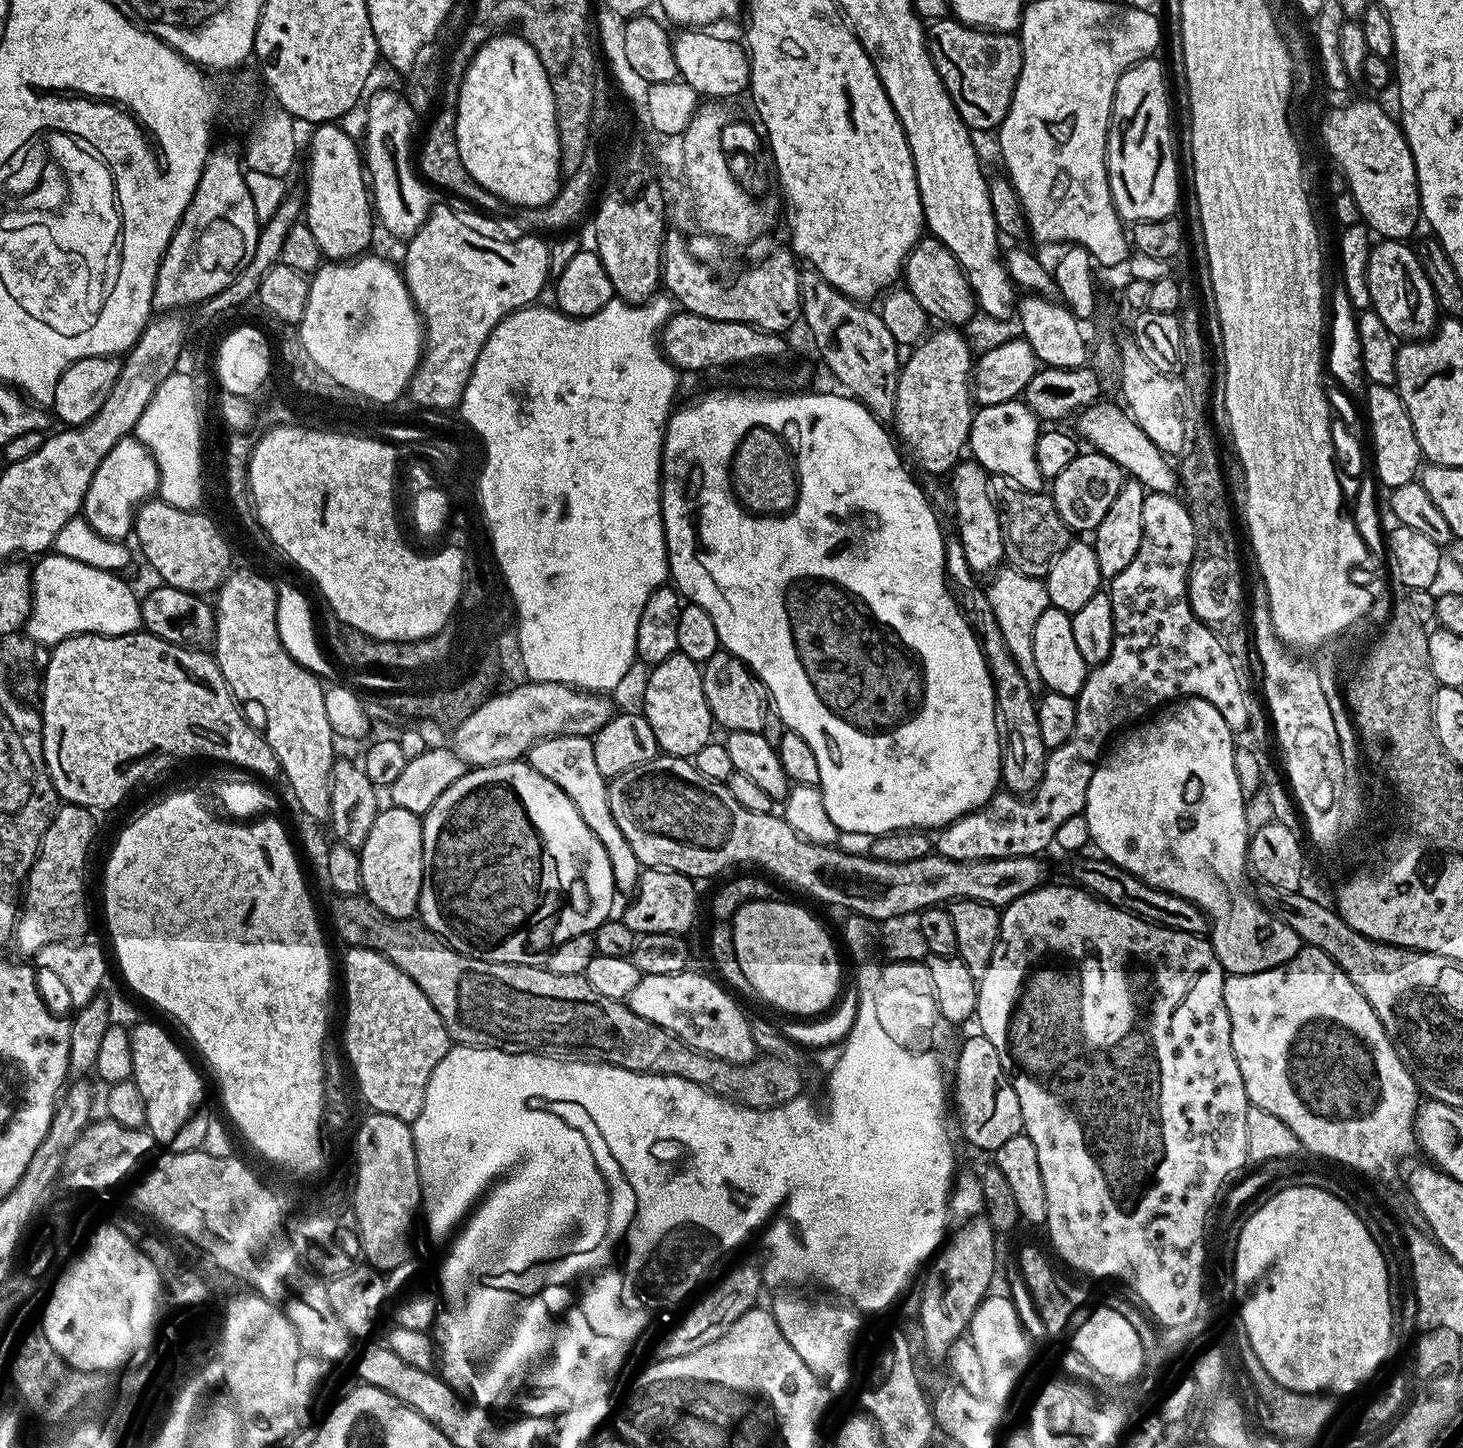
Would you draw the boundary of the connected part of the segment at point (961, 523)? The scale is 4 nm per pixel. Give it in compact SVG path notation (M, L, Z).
M964 458L952 469L950 479L950 509L956 515L954 534L962 542L968 568L973 574L991 574L1005 563L1005 558L998 504L995 499L992 501L992 492L988 489L989 473L975 460Z

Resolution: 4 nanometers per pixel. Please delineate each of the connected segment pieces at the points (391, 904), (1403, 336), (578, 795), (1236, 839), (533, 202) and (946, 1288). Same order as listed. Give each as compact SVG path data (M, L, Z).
M388 806L378 812L364 844L358 849L364 883L363 895L374 902L378 910L396 920L415 917L420 907L424 877L423 833L424 826L417 813Z
M1386 239L1373 243L1368 255L1368 289L1371 311L1386 322L1386 330L1390 330L1397 341L1423 340L1435 332L1438 323L1436 295L1411 243Z
M552 736L548 740L540 740L526 753L526 763L538 774L550 778L570 802L578 810L582 822L602 842L602 850L606 850L606 858L610 858L612 867L612 882L616 886L617 893L631 894L636 890L636 883L640 881L642 865L640 860L630 850L630 842L618 830L618 822L614 822L614 814L610 814L608 802L608 780L598 770L596 759L594 759L594 746L591 739L586 736Z
M1197 696L1181 698L1161 707L1144 723L1129 727L1125 731L1129 732L1115 741L1116 749L1113 752L1111 749L1106 759L1097 764L1086 790L1082 814L1090 826L1091 843L1094 848L1096 844L1100 851L1097 853L1103 859L1126 869L1150 886L1199 901L1203 880L1211 876L1216 880L1240 880L1250 868L1246 795L1240 788L1234 766L1238 744L1232 741L1234 733L1226 718L1222 718L1210 702Z
M496 34L480 45L464 70L454 111L458 154L478 186L516 208L545 208L560 193L554 94L538 54L518 34Z
M975 1171L955 1173L952 1191L948 1194L948 1228L950 1231L942 1247L923 1273L924 1285L920 1288L920 1328L924 1331L924 1348L934 1359L942 1361L950 1356L954 1342L965 1339L970 1322L974 1318L974 1310L978 1310L984 1297L989 1295L991 1288L988 1287L996 1276L998 1236L990 1226L990 1218L982 1202L982 1182Z

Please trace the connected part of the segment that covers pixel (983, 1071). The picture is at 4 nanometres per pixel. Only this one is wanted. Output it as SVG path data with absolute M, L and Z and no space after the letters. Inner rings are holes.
M975 1034L960 1048L960 1053L956 1056L956 1073L952 1076L952 1098L950 1100L956 1103L956 1116L960 1119L960 1132L973 1144L976 1148L988 1148L995 1150L998 1146L1002 1146L1002 1142L1006 1142L1009 1138L1021 1135L1024 1123L1022 1122L1022 1106L1018 1106L1018 1094L1014 1094L1014 1086L1009 1082L1008 1076L1002 1070L1002 1066L998 1062L998 1050L994 1050L994 1046L990 1046L990 1042L983 1034Z

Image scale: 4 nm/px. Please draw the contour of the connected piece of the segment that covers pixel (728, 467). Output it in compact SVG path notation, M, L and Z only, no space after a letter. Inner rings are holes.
M748 424L748 428L740 428L740 440L732 444L728 464L724 464L724 480L728 480L732 504L748 520L768 520L768 524L792 520L796 508L800 508L800 496L804 496L804 476L800 476L800 456L796 456L792 436L784 432L784 424Z

